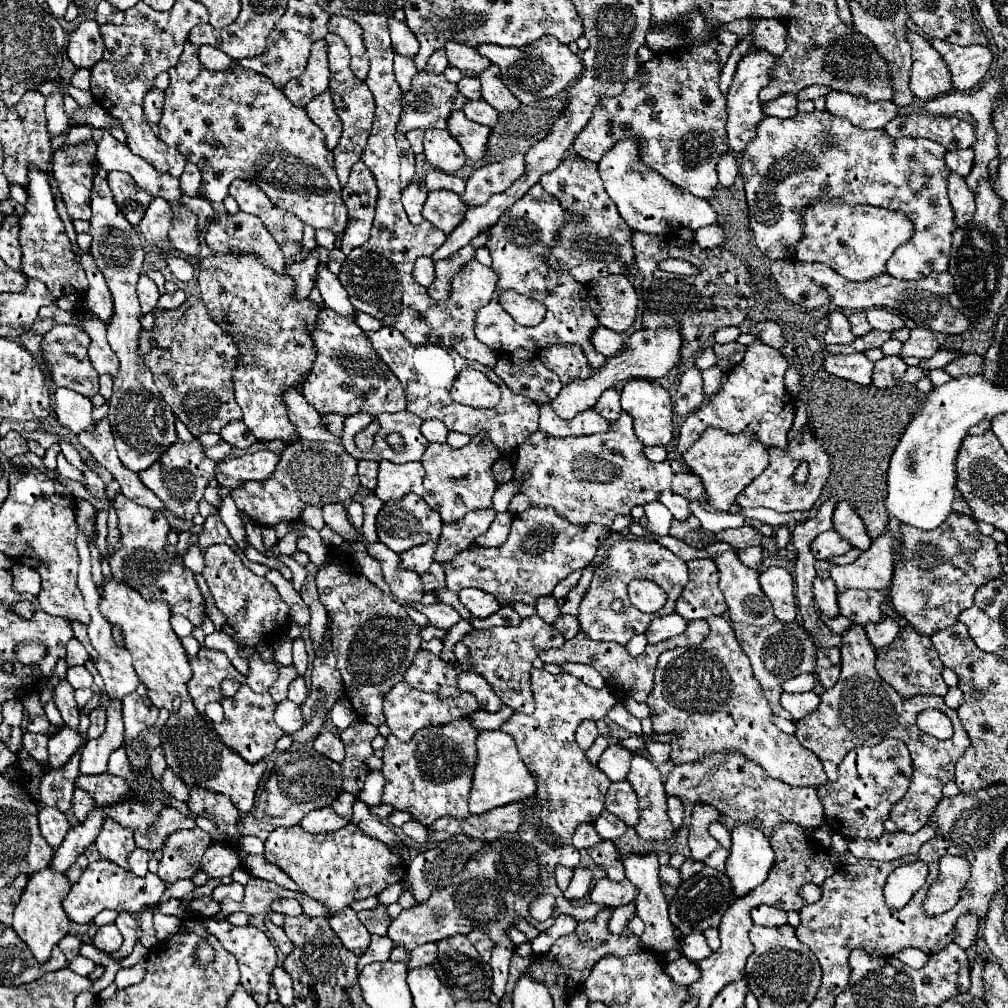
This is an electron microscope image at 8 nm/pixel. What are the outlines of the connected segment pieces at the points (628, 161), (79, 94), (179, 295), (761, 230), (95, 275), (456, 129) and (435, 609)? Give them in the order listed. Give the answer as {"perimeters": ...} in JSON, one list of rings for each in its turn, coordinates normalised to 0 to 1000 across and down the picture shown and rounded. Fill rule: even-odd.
{"perimeters":[[[[616,138],[598,154],[594,160],[594,174],[600,182],[602,193],[612,203],[616,215],[624,221],[628,229],[649,233],[662,233],[674,225],[684,225],[691,229],[697,223],[711,221],[711,211],[705,209],[703,197],[693,197],[684,189],[668,184],[656,176],[650,168],[642,166],[636,158],[632,138]],[[659,226],[664,230],[659,230]]],[[[68,84],[66,86],[66,92],[80,104],[80,106],[86,106],[86,104],[94,104],[94,100],[92,100],[92,94],[90,94],[90,90],[80,90],[80,88],[76,88],[76,86],[72,86],[72,84]]],[[[178,287],[174,293],[168,293],[168,291],[160,293],[160,295],[158,295],[156,305],[158,305],[158,307],[174,307],[174,305],[178,305],[184,297],[186,297],[186,295],[184,295],[184,291]]],[[[820,110],[793,112],[787,118],[759,116],[751,126],[751,136],[745,140],[735,156],[735,176],[739,182],[745,229],[749,243],[763,257],[787,255],[791,241],[797,237],[797,209],[807,199],[824,199],[840,203],[866,203],[898,211],[908,229],[904,239],[888,247],[880,259],[880,271],[890,277],[914,277],[926,269],[939,269],[943,253],[943,237],[947,213],[939,195],[939,174],[943,172],[936,160],[938,146],[922,138],[884,138],[876,128],[858,130],[846,126],[840,118],[826,116]]],[[[82,251],[80,253],[80,263],[86,271],[88,277],[88,287],[86,287],[86,307],[92,309],[98,316],[106,318],[112,313],[112,301],[110,301],[110,291],[106,287],[106,281],[100,273],[100,269],[96,267],[96,263],[92,261],[90,253]]],[[[449,110],[447,118],[443,120],[443,130],[455,140],[459,152],[465,158],[475,160],[481,154],[483,136],[487,132],[487,128],[483,124],[475,124],[471,120],[465,120],[459,114],[459,110]]],[[[432,598],[432,600],[422,600],[422,602],[418,600],[416,606],[422,608],[426,612],[428,620],[432,620],[436,624],[445,624],[457,616],[457,610],[447,600],[441,600],[441,598]]]]}

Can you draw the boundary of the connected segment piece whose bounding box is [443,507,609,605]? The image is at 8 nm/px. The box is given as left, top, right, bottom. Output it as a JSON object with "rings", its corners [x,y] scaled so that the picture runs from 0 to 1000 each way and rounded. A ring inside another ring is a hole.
{"rings":[[[525,503],[509,513],[505,535],[497,543],[479,545],[469,541],[439,561],[443,584],[455,586],[461,582],[471,582],[491,590],[497,600],[507,600],[513,596],[531,600],[533,592],[547,590],[551,580],[564,568],[582,563],[602,533],[602,523],[586,519],[582,523],[574,523],[563,519],[563,515],[559,515],[547,503]]]}

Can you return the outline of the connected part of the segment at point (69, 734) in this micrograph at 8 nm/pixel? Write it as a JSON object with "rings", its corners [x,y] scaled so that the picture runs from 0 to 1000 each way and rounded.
{"rings":[[[61,721],[49,733],[49,761],[51,763],[63,761],[66,757],[66,753],[70,753],[70,749],[74,745],[78,745],[82,735],[84,735],[84,731],[78,729],[76,725],[72,725],[68,721]]]}

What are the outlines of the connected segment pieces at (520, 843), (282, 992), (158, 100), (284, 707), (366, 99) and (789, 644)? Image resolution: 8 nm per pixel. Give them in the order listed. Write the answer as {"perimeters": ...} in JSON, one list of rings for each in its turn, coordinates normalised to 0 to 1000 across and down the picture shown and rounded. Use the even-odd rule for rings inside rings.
{"perimeters":[[[[531,662],[527,664],[527,684],[531,705],[527,709],[509,707],[507,713],[497,719],[497,723],[511,733],[519,757],[525,761],[527,769],[533,775],[531,789],[527,793],[521,793],[521,797],[535,795],[535,803],[523,805],[523,809],[519,809],[519,816],[513,824],[515,832],[505,832],[503,826],[485,836],[475,848],[469,848],[465,852],[465,856],[461,858],[461,874],[457,874],[457,878],[434,882],[426,892],[414,894],[408,902],[400,902],[396,910],[388,914],[384,924],[390,939],[400,938],[400,941],[404,943],[410,943],[412,939],[426,934],[449,930],[451,926],[465,926],[469,922],[481,924],[491,934],[485,957],[489,963],[489,985],[495,991],[501,987],[505,953],[511,941],[509,934],[503,930],[503,922],[511,918],[513,910],[519,910],[531,922],[541,924],[551,916],[557,906],[566,908],[572,914],[580,914],[588,912],[596,902],[600,902],[592,896],[570,900],[551,878],[549,864],[553,858],[574,858],[574,844],[566,836],[568,824],[574,816],[588,816],[588,813],[594,811],[594,807],[600,803],[598,795],[606,779],[602,769],[598,769],[582,755],[580,745],[574,743],[570,735],[570,725],[580,713],[600,713],[602,705],[612,697],[612,693],[602,682],[588,684],[564,668],[547,670],[541,664]],[[541,886],[551,888],[553,900],[545,914],[535,916],[525,908],[525,896]]],[[[273,959],[269,969],[271,969],[271,975],[273,975],[275,985],[277,985],[277,995],[281,999],[291,997],[291,977],[289,977],[289,969],[285,967],[285,963],[281,963],[279,959]]],[[[150,88],[144,96],[144,118],[148,122],[156,122],[160,118],[160,110],[162,110],[162,98],[164,98],[164,90],[160,88]]],[[[283,693],[275,699],[273,703],[273,717],[283,725],[283,727],[293,727],[297,725],[297,721],[301,721],[301,709],[297,699],[293,699],[291,695]]],[[[324,33],[322,35],[322,41],[324,41],[324,47],[326,47],[324,53],[326,53],[326,68],[328,68],[326,90],[330,94],[332,110],[336,114],[338,122],[340,122],[340,132],[338,132],[336,144],[330,148],[330,154],[332,154],[332,170],[334,170],[334,176],[336,176],[338,186],[342,186],[342,182],[346,178],[348,164],[358,158],[358,150],[364,144],[364,136],[366,136],[368,122],[370,122],[370,112],[372,112],[372,102],[370,102],[370,94],[364,88],[364,84],[350,74],[350,70],[346,66],[346,49],[340,43],[340,39],[336,35]]],[[[721,545],[717,549],[711,549],[705,555],[713,563],[713,584],[723,602],[723,616],[729,624],[731,636],[735,638],[737,646],[741,648],[741,652],[745,656],[747,670],[753,676],[757,689],[763,695],[765,705],[775,713],[785,713],[785,709],[773,699],[773,689],[777,688],[775,678],[785,672],[791,672],[795,668],[809,666],[809,640],[807,640],[805,630],[791,616],[775,618],[769,612],[763,594],[759,592],[759,588],[753,582],[753,576],[751,576],[753,568],[749,564],[737,561],[729,547]]]]}

